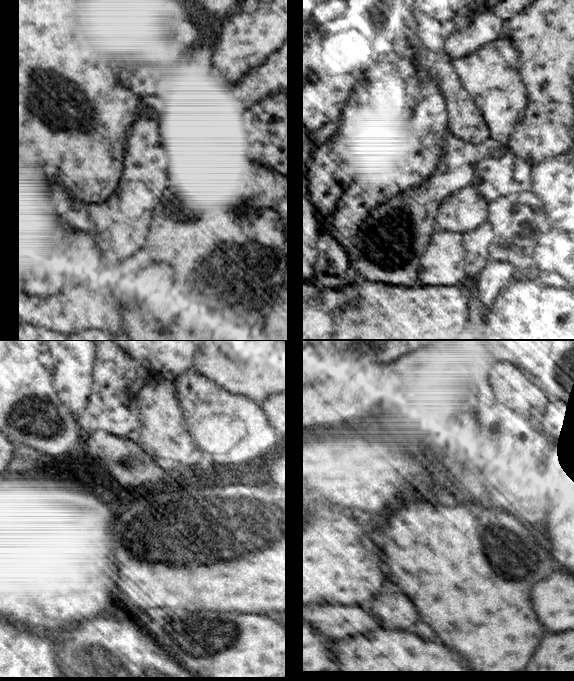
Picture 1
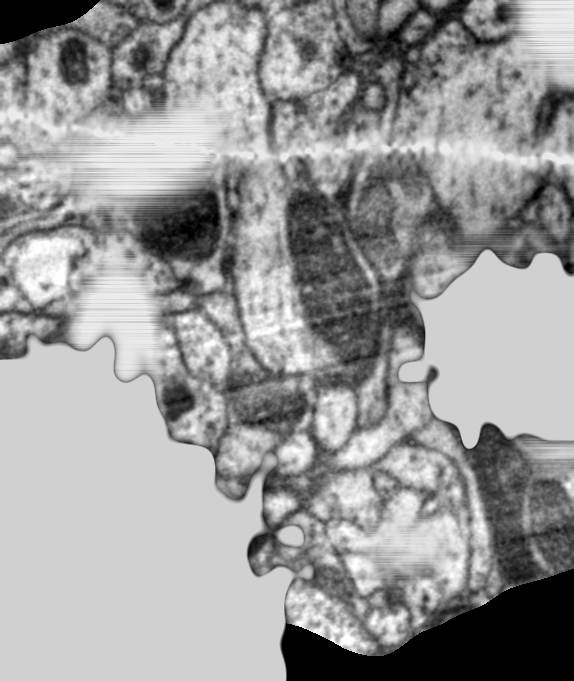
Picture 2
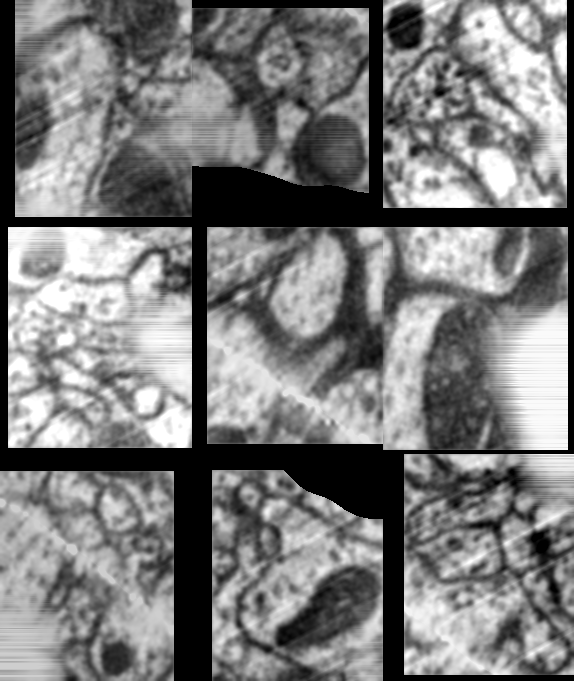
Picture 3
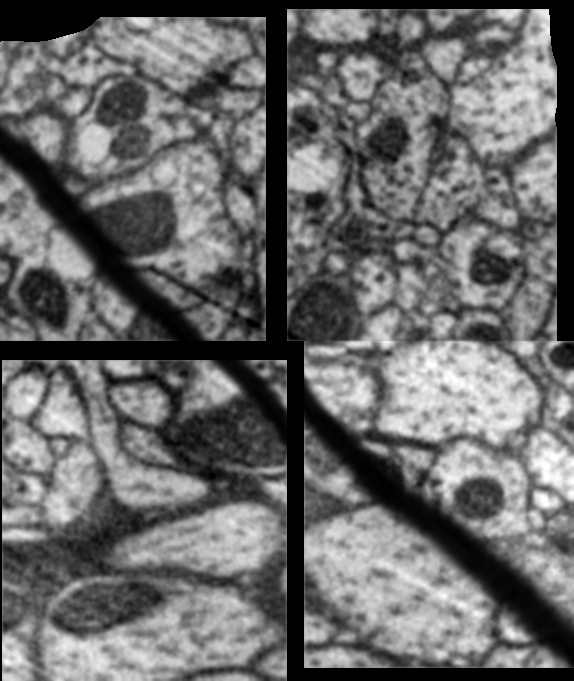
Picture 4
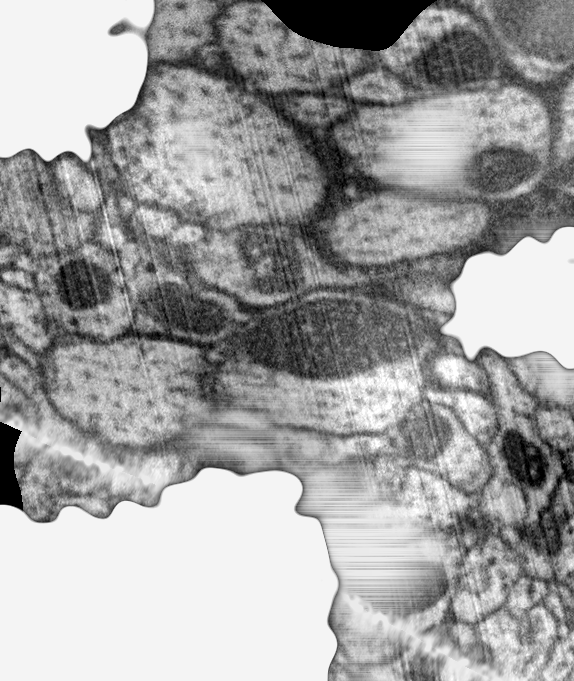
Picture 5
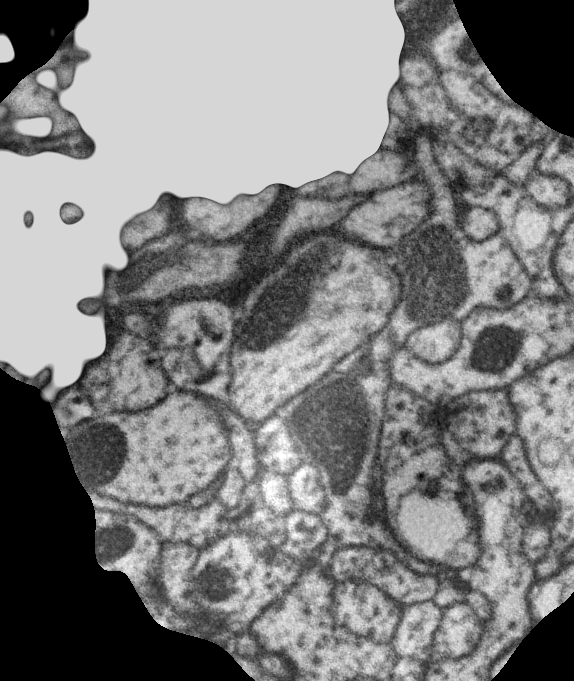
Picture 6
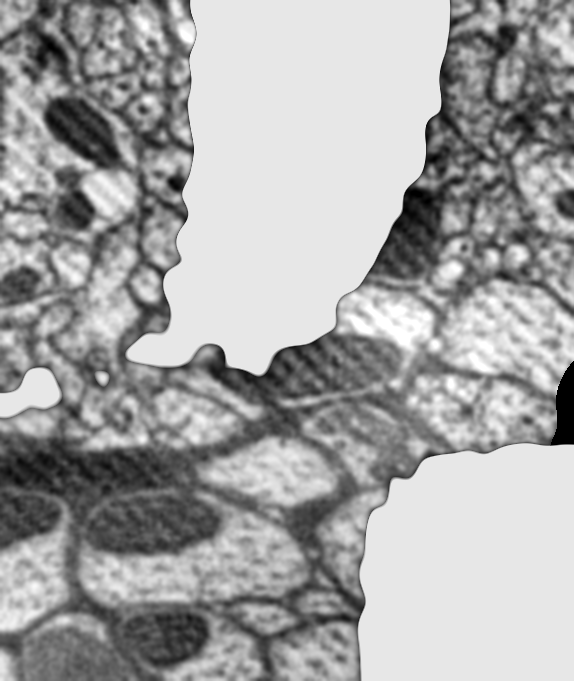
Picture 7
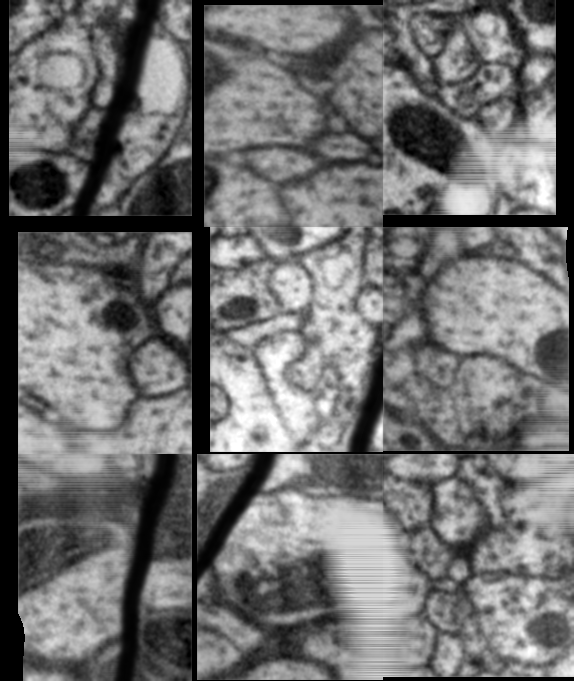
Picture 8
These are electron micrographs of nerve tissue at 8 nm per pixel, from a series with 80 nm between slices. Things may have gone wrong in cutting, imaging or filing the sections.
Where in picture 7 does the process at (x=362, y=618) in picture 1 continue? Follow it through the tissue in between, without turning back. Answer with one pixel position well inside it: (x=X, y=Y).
(x=261, y=619)

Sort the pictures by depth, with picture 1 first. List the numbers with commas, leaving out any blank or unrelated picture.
1, 3, 6, 8, 7, 2, 4, 5

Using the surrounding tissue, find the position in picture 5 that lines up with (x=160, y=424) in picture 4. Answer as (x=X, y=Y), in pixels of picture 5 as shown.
(x=432, y=348)

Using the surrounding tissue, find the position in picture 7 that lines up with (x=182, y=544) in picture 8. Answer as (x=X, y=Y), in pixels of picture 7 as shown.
(x=177, y=542)

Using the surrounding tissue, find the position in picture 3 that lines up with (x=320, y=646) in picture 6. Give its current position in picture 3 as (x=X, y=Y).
(x=445, y=615)

